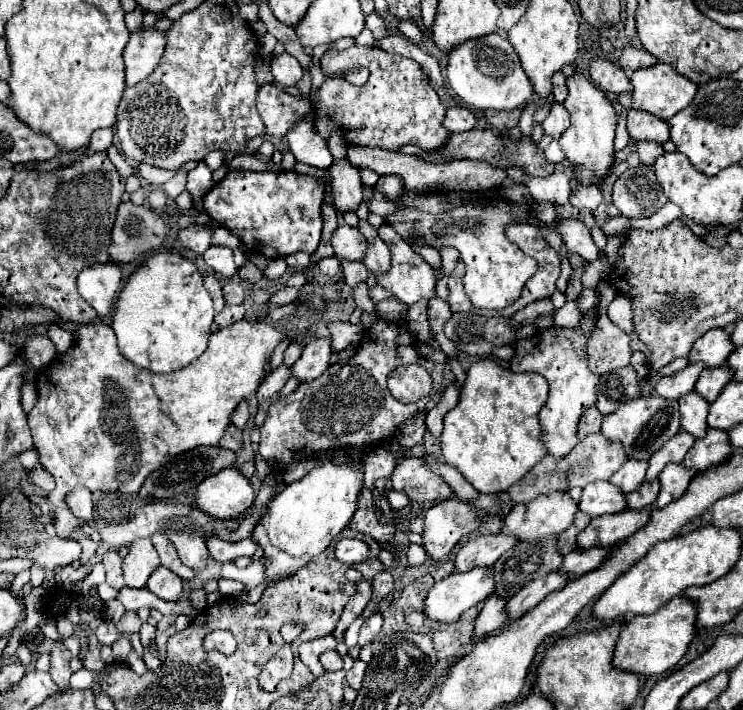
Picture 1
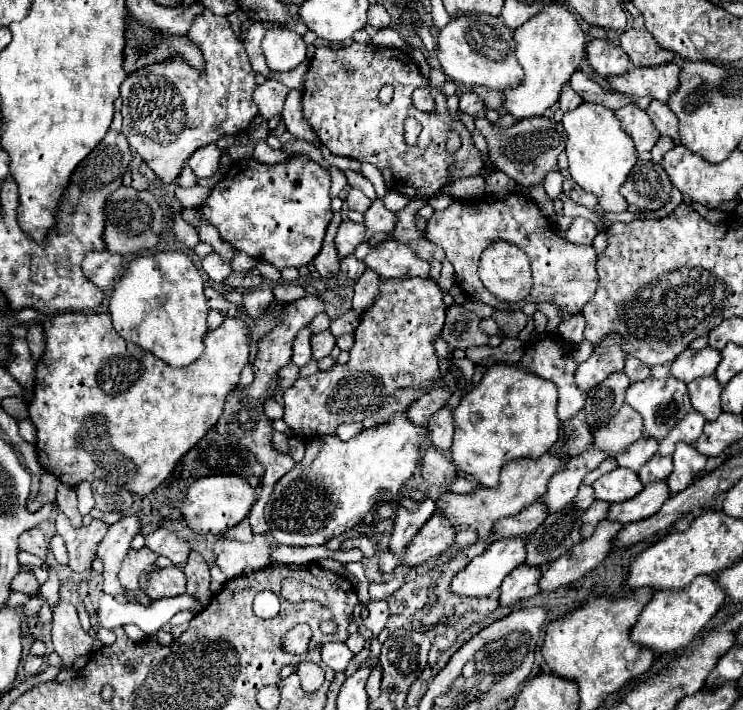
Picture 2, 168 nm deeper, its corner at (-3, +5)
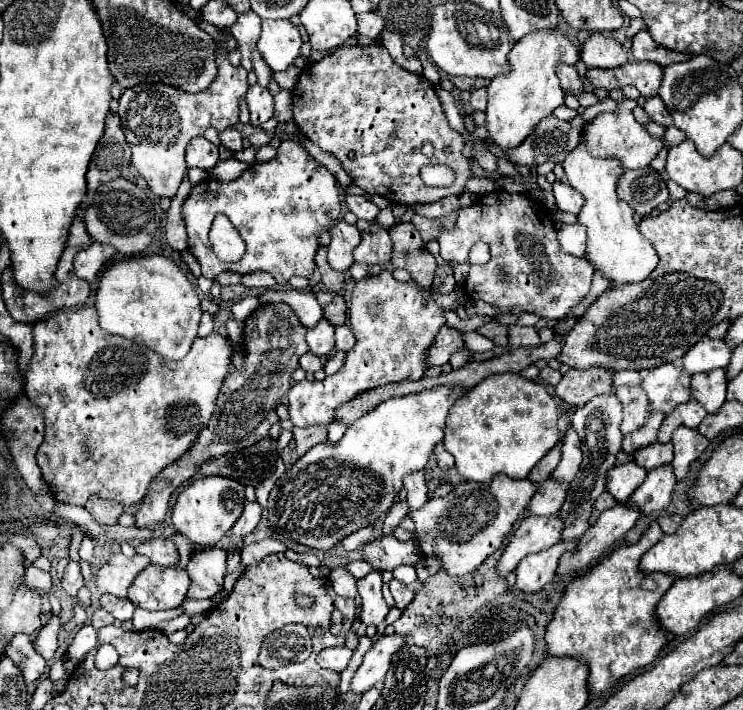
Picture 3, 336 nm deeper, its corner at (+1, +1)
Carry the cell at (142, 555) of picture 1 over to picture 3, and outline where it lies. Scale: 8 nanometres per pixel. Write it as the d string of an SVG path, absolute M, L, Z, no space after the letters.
M119 552L97 570L95 574L97 590L101 594L115 594L119 598L125 598L129 584L145 566L149 566L149 558L139 554L133 558L127 558L125 554Z

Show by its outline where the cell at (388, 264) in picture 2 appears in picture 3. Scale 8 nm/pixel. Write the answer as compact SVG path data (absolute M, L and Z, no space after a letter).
M379 228L373 232L361 234L361 244L353 250L355 262L363 264L387 264L391 260L391 238L389 230Z

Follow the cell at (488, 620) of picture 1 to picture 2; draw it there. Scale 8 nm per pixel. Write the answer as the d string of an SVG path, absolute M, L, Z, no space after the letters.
M517 566L501 584L499 588L499 606L513 606L519 600L527 600L535 596L537 578L541 578L539 568L531 566Z

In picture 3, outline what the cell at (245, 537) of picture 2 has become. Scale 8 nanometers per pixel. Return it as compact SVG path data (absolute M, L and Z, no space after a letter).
M245 502L245 508L243 508L241 518L235 522L235 526L231 530L233 536L235 538L249 536L257 528L259 520L261 520L261 506L257 502Z

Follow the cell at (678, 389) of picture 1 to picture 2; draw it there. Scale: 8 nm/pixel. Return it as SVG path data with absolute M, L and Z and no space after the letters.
M703 348L699 352L685 350L671 364L671 376L681 382L691 382L693 378L713 376L719 360L721 360L721 352L713 350L713 348Z

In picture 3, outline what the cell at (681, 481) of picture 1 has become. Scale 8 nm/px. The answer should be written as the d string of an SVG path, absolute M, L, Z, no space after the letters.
M679 426L675 432L673 432L673 446L675 446L675 458L673 458L673 468L675 468L675 476L677 480L683 480L691 462L697 460L709 440L705 436L701 436L695 428L687 428L687 426Z

